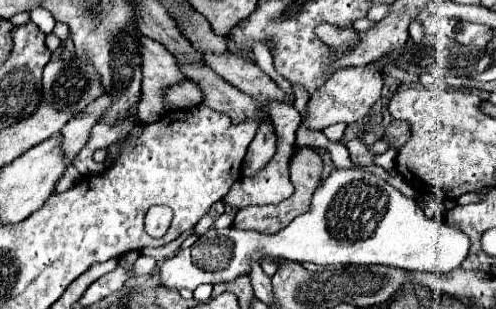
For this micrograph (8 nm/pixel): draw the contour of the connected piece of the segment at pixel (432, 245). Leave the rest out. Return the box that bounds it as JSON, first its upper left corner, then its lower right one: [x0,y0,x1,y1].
[160,168,470,290]

